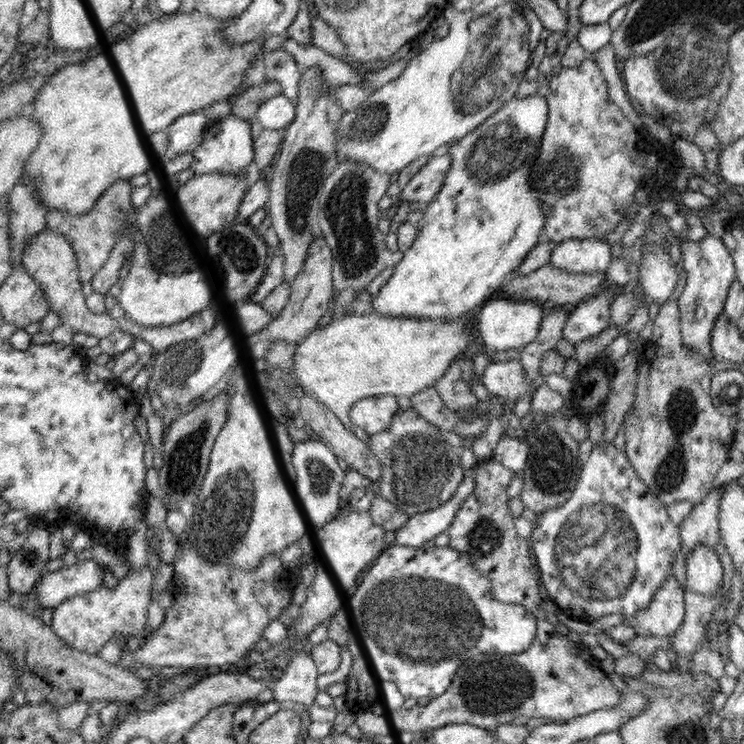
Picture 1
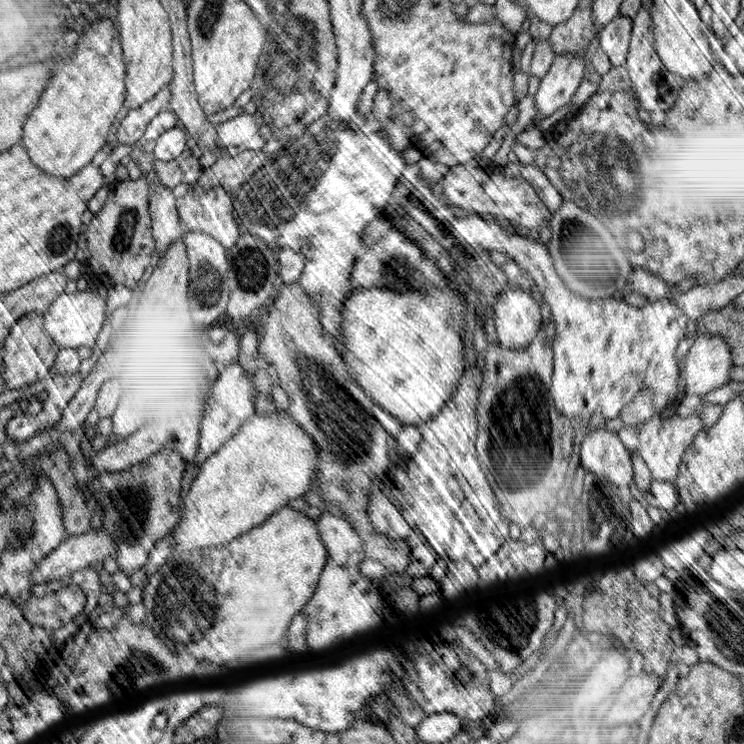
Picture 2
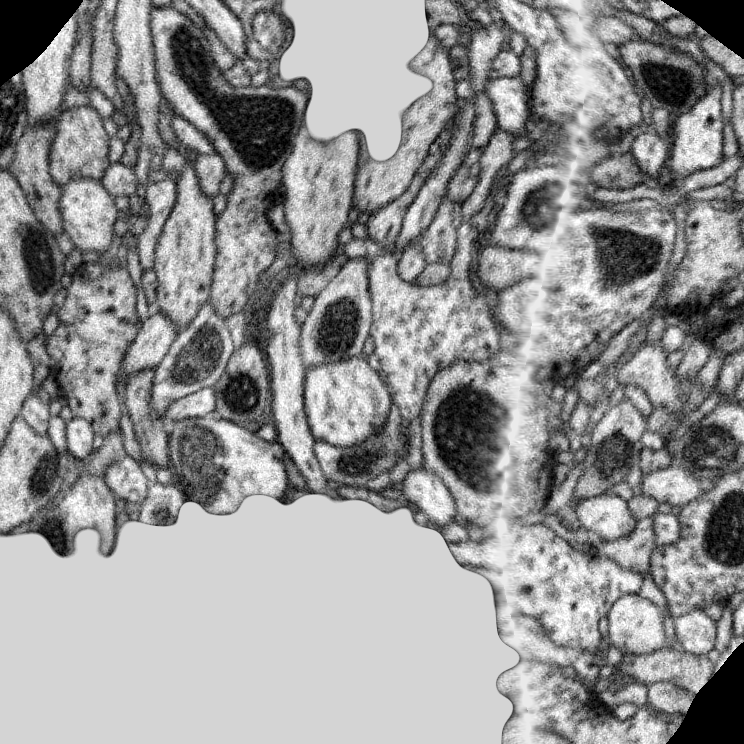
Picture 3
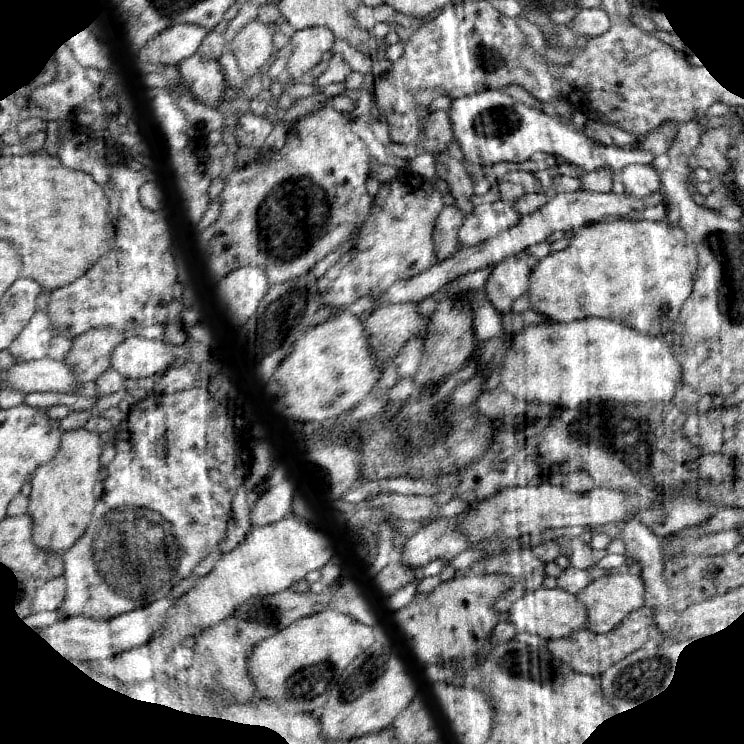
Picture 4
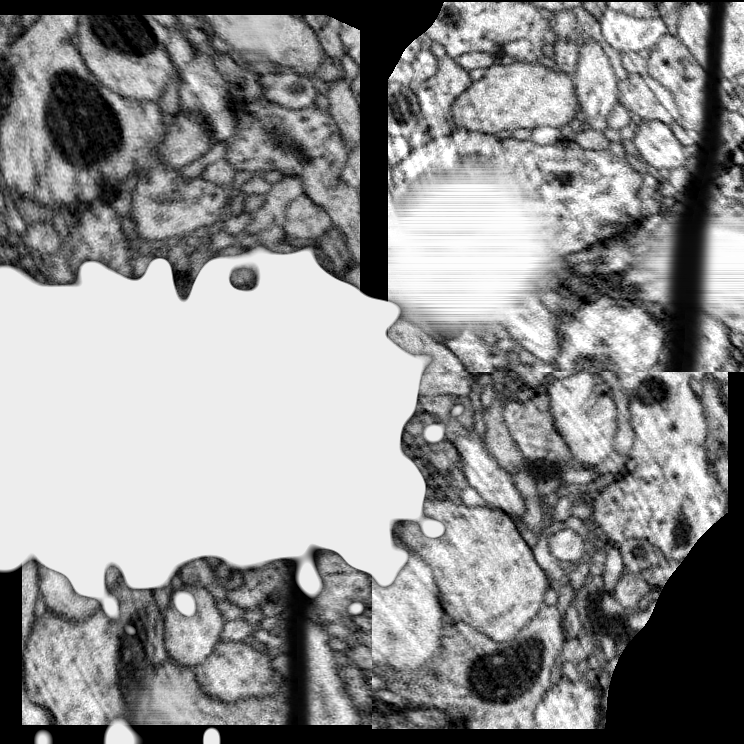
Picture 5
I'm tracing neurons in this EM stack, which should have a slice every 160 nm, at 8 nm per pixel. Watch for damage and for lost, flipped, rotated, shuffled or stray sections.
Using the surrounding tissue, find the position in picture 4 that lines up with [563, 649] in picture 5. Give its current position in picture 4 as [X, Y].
[742, 211]

